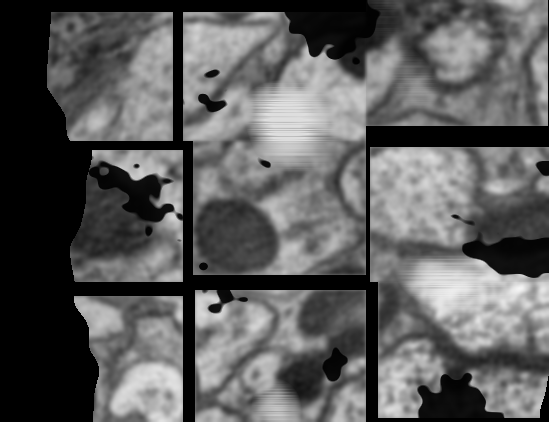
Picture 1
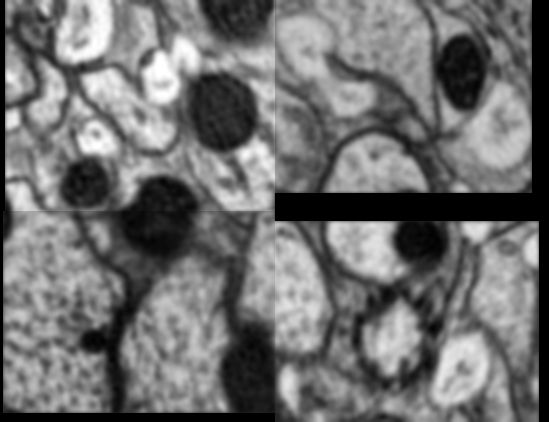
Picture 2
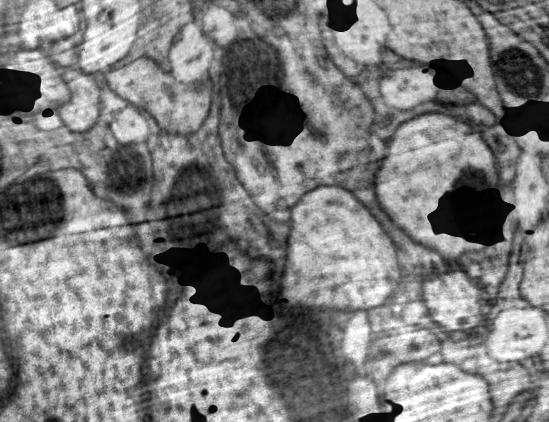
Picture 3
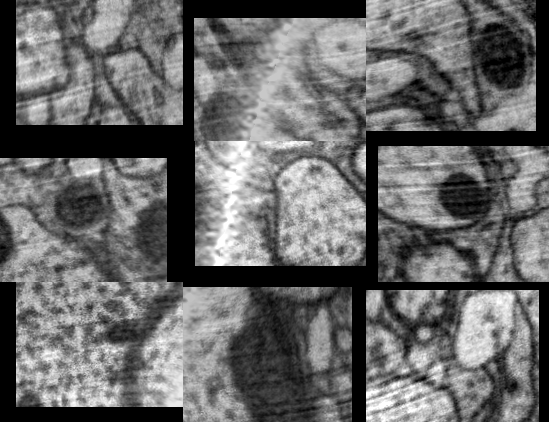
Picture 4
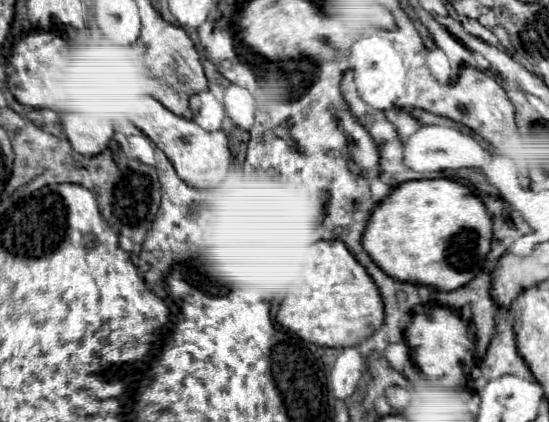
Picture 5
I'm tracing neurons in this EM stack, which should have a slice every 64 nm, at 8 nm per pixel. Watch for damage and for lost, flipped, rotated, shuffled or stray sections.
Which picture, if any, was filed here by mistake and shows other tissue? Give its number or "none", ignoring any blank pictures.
none

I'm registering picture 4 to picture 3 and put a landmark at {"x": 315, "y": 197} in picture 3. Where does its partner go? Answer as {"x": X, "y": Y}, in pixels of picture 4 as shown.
{"x": 294, "y": 166}

